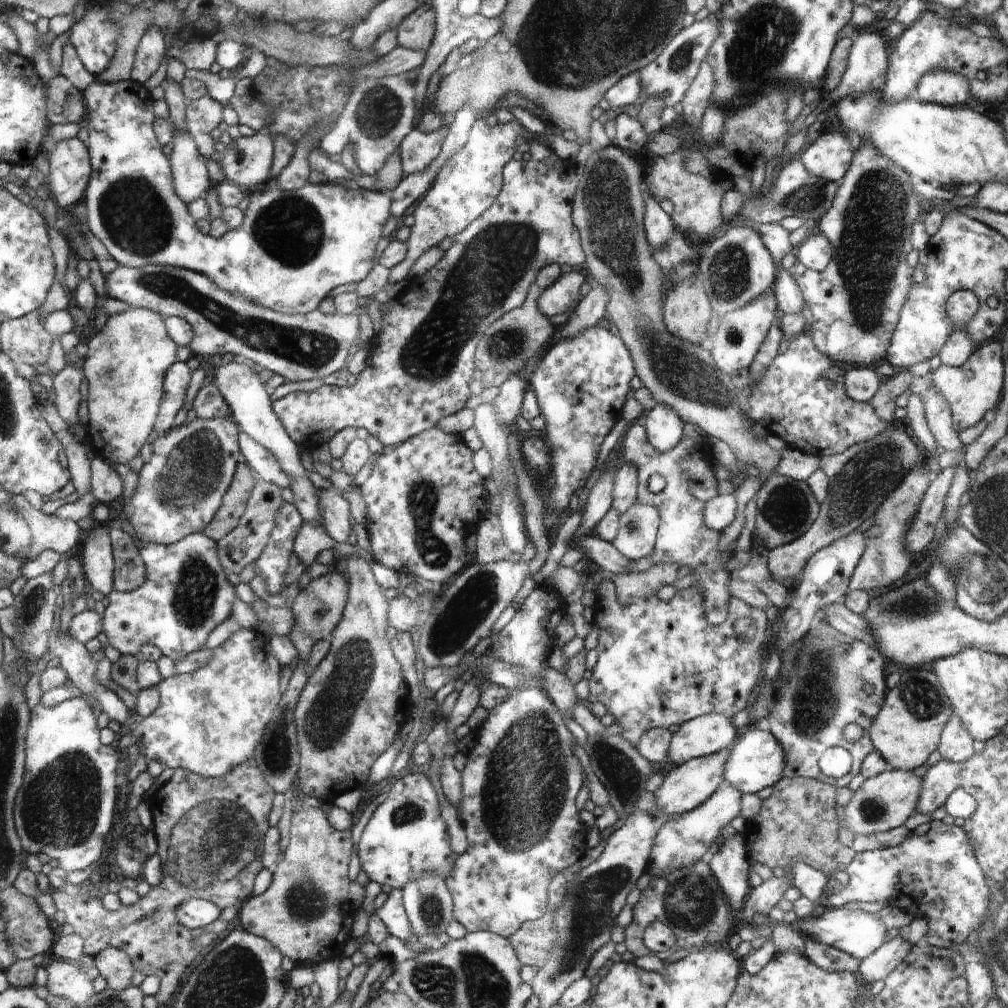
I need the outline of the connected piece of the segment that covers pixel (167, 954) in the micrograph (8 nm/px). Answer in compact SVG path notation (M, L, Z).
M254 758L222 778L206 778L183 768L176 769L172 778L158 789L149 801L154 823L153 832L158 844L157 853L163 864L162 882L157 887L151 887L149 894L145 898L139 898L136 904L130 907L121 906L114 912L105 909L101 900L92 896L82 900L63 891L52 895L57 910L64 910L67 916L66 924L71 925L74 932L82 937L84 956L93 958L106 947L122 949L131 958L135 972L141 972L145 976L154 974L160 978L160 987L155 994L158 1005L166 1004L170 996L178 994L182 974L198 956L198 949L202 950L194 946L191 930L179 921L178 908L189 898L209 900L221 911L228 907L241 908L252 892L254 876L263 869L262 837L270 827L269 812L275 793L261 774Z

